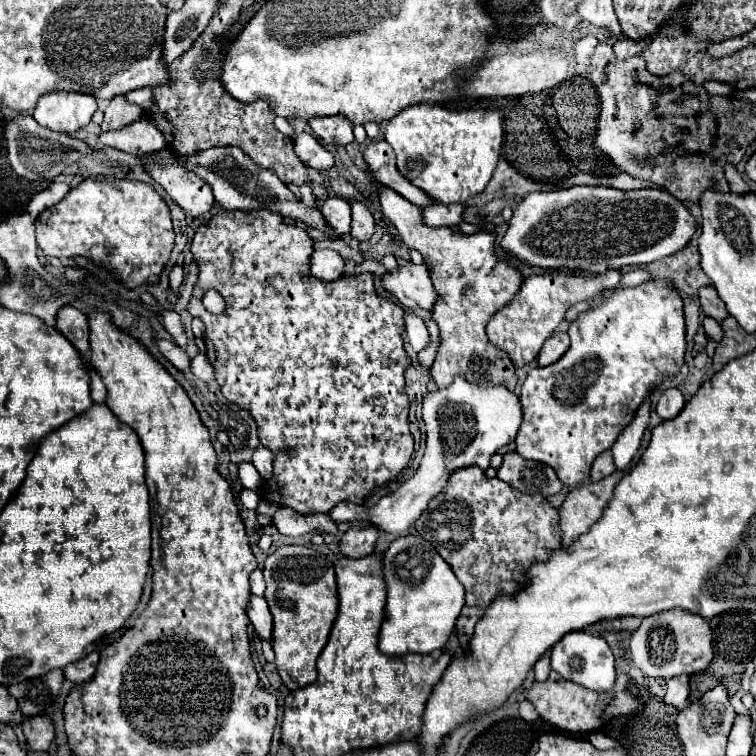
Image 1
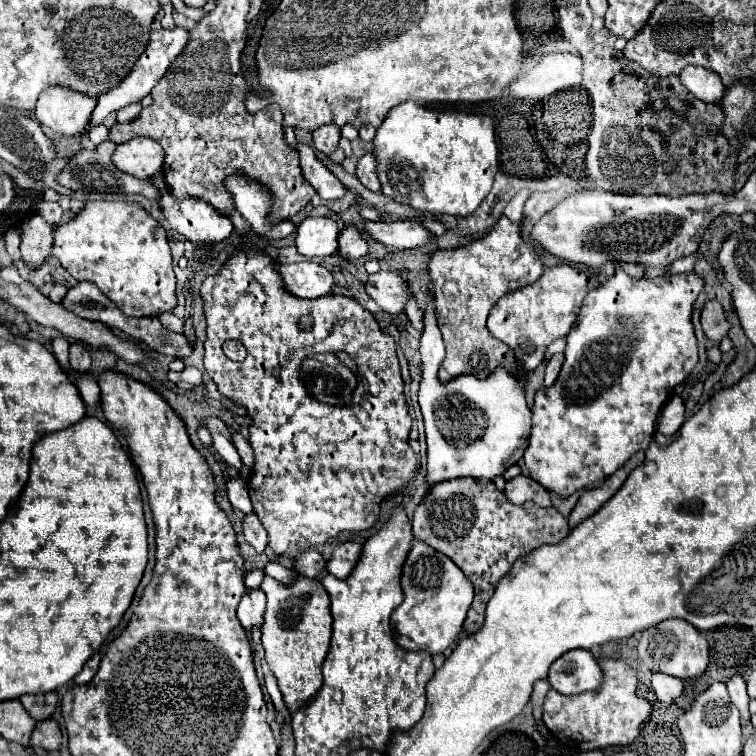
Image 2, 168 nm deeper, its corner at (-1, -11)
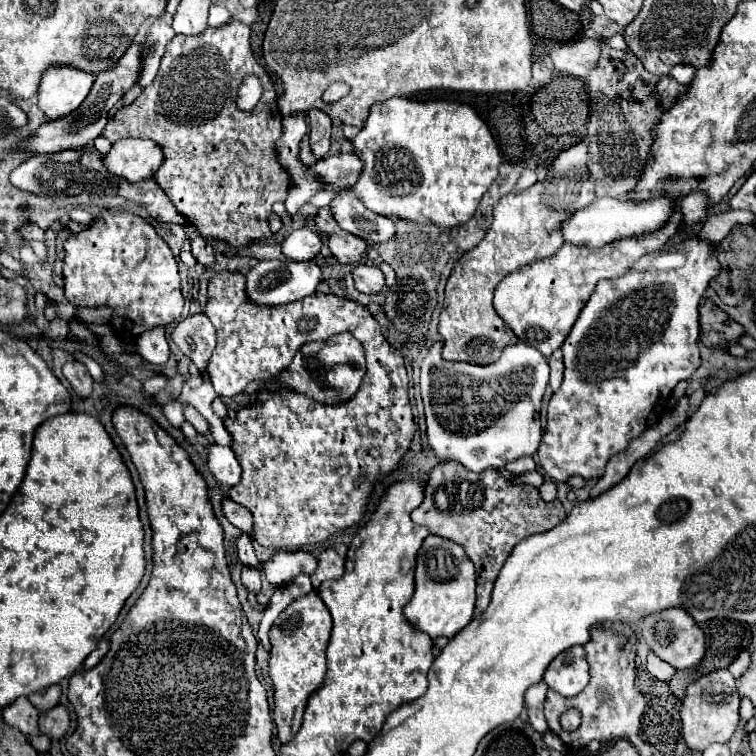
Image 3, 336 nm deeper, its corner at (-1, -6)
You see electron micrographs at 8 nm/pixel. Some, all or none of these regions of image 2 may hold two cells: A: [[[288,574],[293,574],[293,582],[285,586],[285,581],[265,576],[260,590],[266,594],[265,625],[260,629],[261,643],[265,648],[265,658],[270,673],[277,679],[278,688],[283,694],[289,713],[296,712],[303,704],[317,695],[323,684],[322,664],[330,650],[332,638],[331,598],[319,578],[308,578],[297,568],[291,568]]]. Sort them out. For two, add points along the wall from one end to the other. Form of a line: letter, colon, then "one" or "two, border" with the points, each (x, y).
A: one

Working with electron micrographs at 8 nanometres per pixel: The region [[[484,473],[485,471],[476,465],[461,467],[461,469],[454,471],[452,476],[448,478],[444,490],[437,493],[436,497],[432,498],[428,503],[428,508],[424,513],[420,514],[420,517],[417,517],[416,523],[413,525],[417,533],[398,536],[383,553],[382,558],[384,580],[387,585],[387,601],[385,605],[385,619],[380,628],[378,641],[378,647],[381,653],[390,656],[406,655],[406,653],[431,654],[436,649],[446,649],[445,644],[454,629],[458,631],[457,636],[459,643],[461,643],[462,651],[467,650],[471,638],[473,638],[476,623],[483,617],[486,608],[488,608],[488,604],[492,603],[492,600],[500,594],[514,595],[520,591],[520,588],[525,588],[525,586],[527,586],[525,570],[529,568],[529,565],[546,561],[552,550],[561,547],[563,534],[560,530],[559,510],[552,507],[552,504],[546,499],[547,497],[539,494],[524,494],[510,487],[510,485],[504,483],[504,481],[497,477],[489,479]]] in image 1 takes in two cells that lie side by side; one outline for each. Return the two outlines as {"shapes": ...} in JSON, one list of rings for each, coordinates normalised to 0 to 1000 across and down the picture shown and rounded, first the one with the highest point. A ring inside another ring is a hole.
{"shapes":[[[[630,615],[610,618],[601,623],[593,632],[587,648],[569,661],[566,672],[552,684],[546,694],[550,706],[575,722],[614,774],[615,800],[602,824],[611,861],[618,860],[630,824],[639,816],[646,799],[661,786],[680,787],[688,778],[694,778],[697,775],[694,754],[700,747],[722,742],[730,728],[742,724],[745,708],[741,701],[739,675],[730,671],[724,657],[693,653],[657,631],[647,634],[640,626],[642,623]]],[[[553,706],[522,712],[507,731],[508,767],[512,774],[509,819],[501,837],[501,861],[509,866],[529,868],[537,864],[570,865],[577,858],[590,858],[590,851],[602,832],[602,824],[615,800],[615,778],[598,750],[571,721]]]]}

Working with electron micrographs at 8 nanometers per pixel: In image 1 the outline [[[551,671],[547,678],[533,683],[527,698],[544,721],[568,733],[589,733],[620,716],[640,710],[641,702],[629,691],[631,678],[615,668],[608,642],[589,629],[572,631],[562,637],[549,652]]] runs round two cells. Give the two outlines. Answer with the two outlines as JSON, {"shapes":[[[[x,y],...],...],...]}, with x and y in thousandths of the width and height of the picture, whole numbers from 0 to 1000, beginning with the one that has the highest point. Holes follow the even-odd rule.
{"shapes":[[[[779,832],[757,835],[743,843],[726,862],[729,886],[735,888],[746,899],[769,906],[782,914],[799,915],[813,906],[817,886],[813,884],[813,870],[804,849],[798,843],[783,839]]],[[[729,886],[724,897],[705,903],[704,910],[697,914],[696,925],[706,931],[709,942],[720,954],[735,959],[738,964],[751,970],[782,971],[810,951],[833,947],[847,939],[848,929],[832,914],[833,899],[828,888],[817,888],[810,911],[788,915],[751,902],[735,888]]]]}

